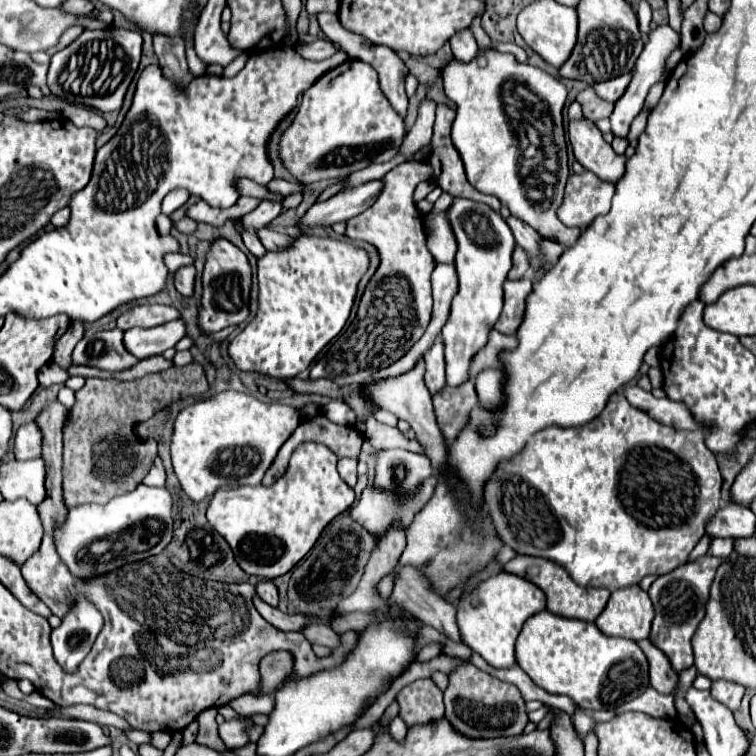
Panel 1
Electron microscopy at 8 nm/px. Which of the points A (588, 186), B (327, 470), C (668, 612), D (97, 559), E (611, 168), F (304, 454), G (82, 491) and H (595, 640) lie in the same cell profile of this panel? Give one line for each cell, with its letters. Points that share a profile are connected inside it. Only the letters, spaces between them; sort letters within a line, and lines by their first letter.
A
B F
C
D
E
G
H

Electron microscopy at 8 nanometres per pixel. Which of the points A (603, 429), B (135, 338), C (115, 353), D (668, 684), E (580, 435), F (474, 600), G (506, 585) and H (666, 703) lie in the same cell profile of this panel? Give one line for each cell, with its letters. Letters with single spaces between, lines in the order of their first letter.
A E
B
C
D
F G
H

